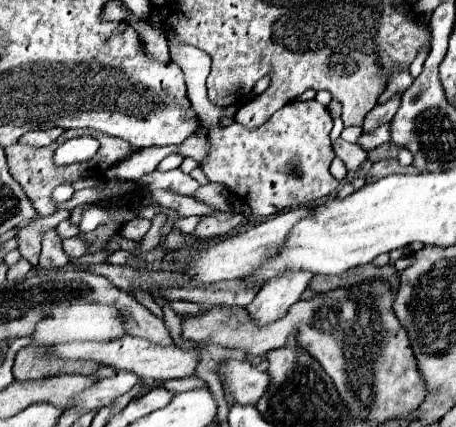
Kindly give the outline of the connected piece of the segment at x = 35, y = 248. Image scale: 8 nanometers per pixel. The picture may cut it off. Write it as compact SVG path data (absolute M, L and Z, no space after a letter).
M58 210L54 212L52 216L48 218L38 218L34 220L32 224L20 228L18 232L18 250L20 254L32 264L32 266L38 266L38 256L40 256L40 234L46 232L46 230L52 230L58 226L60 220L68 218L70 212L66 210Z

